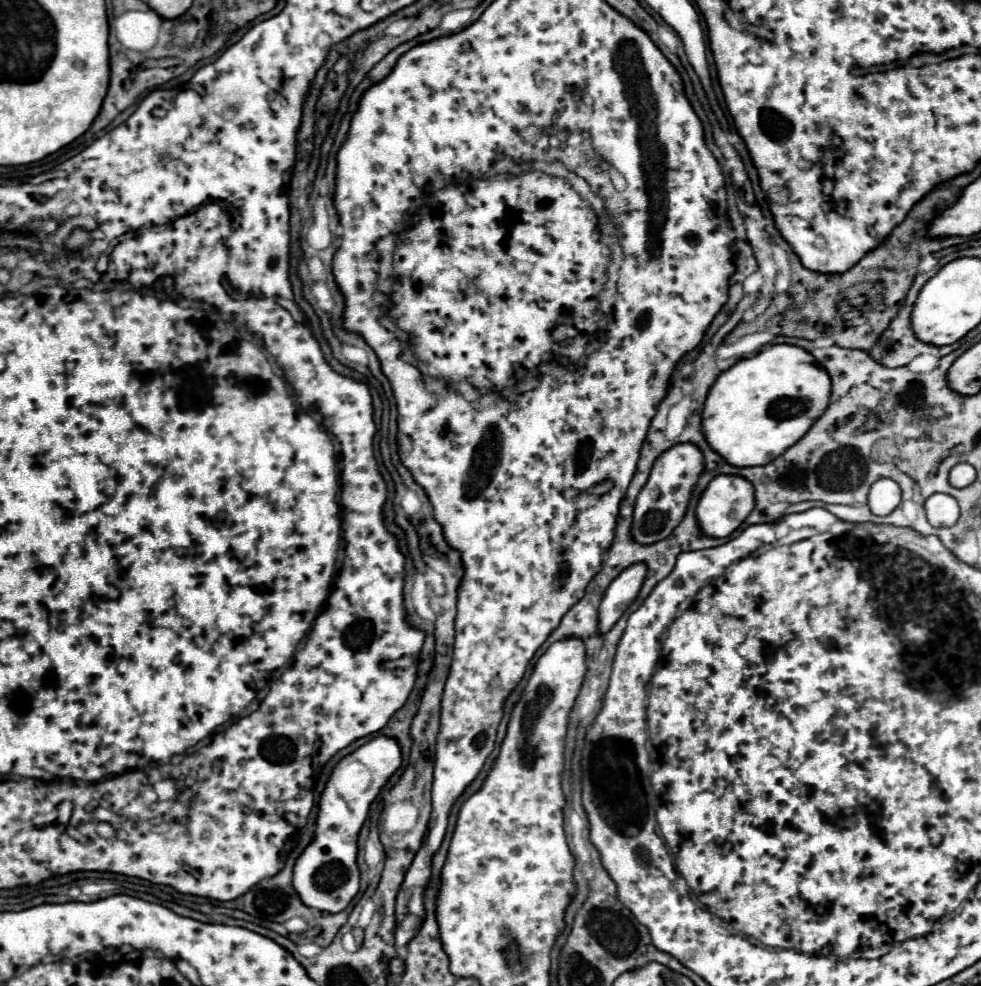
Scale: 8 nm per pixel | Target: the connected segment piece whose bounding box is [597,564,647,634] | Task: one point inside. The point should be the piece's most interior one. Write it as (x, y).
(622, 591)

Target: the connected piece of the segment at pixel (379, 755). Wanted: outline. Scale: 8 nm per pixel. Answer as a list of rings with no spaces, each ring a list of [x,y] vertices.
[[[375,736],[361,748],[345,756],[333,770],[319,802],[317,830],[311,844],[295,862],[293,886],[303,904],[323,912],[341,912],[359,892],[359,866],[357,866],[357,836],[367,820],[369,806],[399,770],[403,762],[397,738]]]

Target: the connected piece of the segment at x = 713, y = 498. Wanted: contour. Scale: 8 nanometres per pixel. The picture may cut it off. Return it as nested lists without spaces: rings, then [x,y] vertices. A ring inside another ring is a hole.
[[[715,476],[709,486],[705,488],[705,492],[699,498],[697,510],[695,510],[695,518],[699,522],[699,530],[703,530],[703,534],[711,536],[711,538],[725,538],[729,536],[733,530],[739,528],[739,524],[749,516],[749,512],[755,506],[755,496],[753,496],[753,486],[751,482],[747,482],[741,476]]]

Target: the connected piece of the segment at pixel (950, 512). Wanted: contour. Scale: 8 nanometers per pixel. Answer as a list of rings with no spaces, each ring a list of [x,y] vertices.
[[[931,494],[925,500],[925,514],[931,526],[953,526],[959,520],[959,504],[949,494]]]

